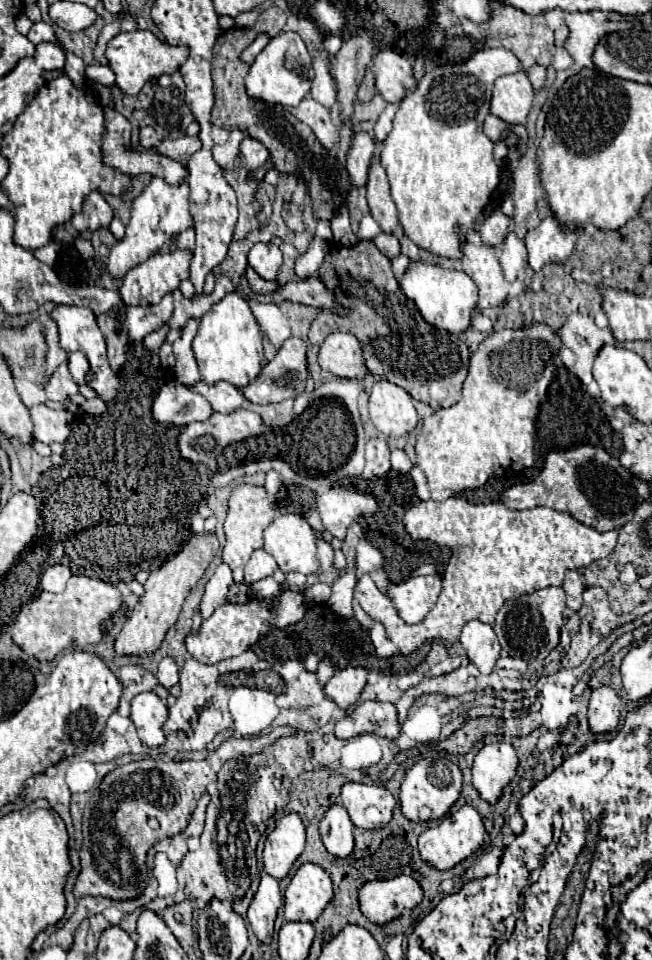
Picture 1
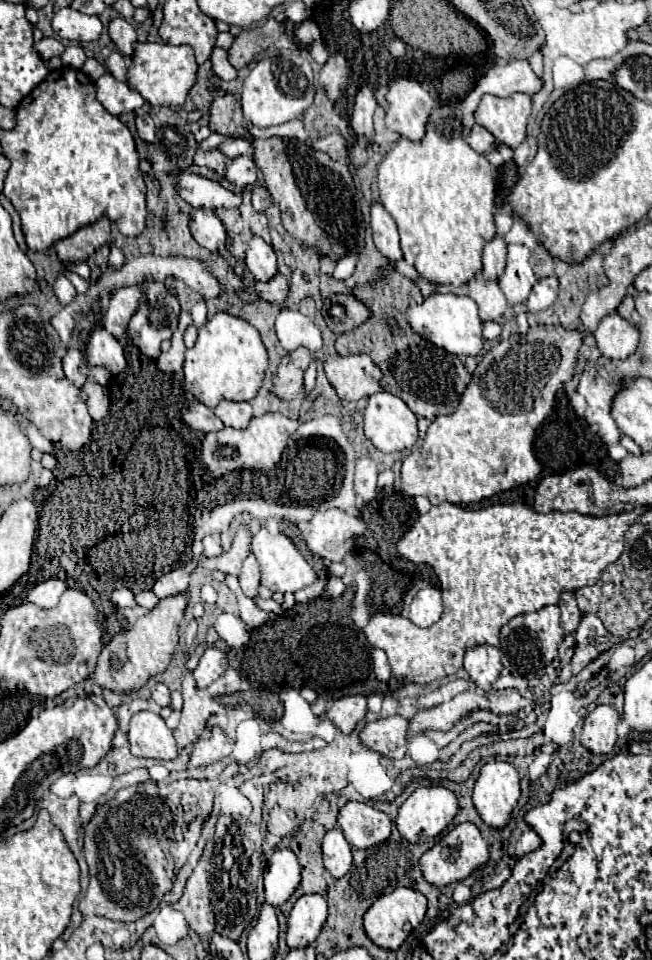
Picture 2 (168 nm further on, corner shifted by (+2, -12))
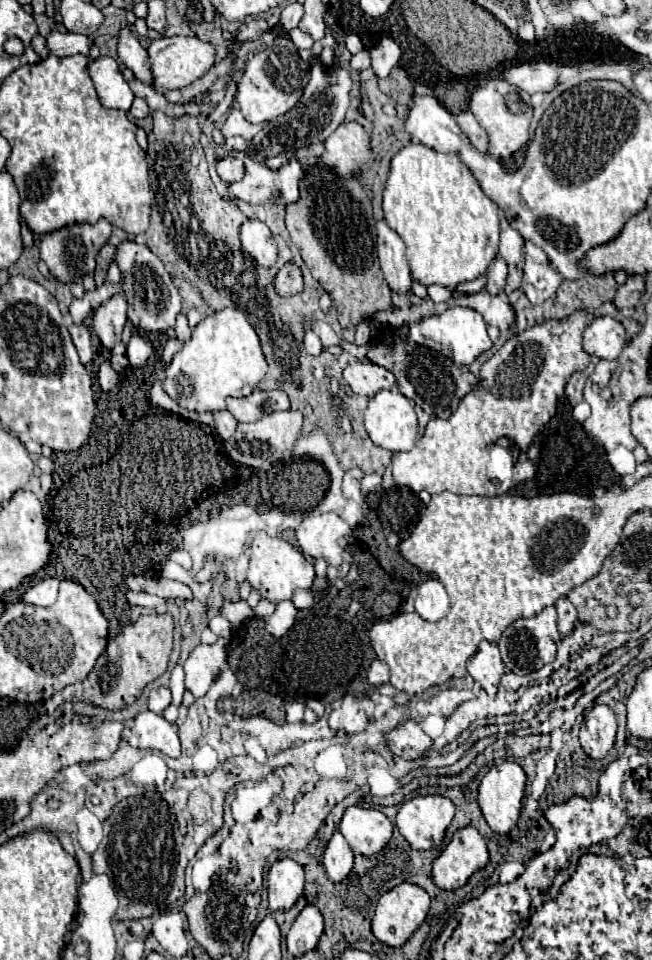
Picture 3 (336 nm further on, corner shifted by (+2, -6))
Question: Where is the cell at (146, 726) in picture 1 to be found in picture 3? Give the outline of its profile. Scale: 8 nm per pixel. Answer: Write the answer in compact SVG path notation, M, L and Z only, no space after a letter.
M144 710L134 718L128 744L144 750L160 750L170 758L180 756L180 740L176 726L170 724L162 714L150 710Z

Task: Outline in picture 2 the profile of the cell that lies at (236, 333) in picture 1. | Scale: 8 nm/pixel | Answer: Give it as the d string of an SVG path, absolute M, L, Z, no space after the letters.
M216 312L200 330L196 344L186 350L182 388L188 398L202 402L208 408L216 408L220 398L234 402L250 402L264 380L268 368L268 354L258 330L228 312Z

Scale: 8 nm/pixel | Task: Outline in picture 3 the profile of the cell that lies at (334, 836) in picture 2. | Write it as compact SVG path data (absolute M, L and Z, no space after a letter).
M336 830L324 850L324 868L328 878L332 882L342 882L352 870L352 864L354 864L354 852L344 840L344 836Z

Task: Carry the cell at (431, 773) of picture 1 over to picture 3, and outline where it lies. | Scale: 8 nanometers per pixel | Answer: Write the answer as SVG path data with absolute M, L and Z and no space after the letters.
M442 794L414 796L396 814L396 826L416 850L436 848L454 818L454 804Z

